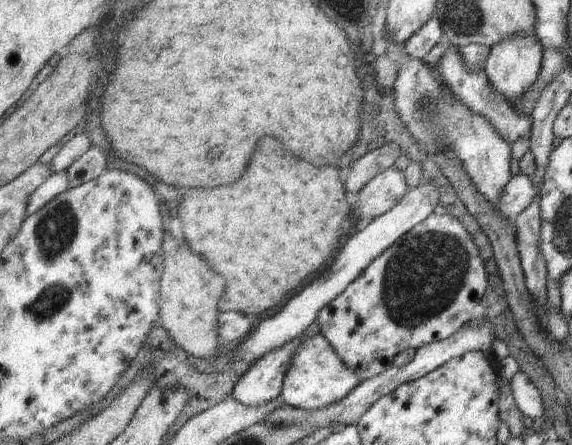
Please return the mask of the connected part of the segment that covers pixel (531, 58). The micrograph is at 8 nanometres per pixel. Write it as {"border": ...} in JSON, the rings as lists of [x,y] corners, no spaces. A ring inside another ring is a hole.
{"border":[[[510,35],[510,37],[502,39],[500,43],[492,45],[487,61],[484,63],[483,71],[488,82],[496,89],[498,95],[508,103],[512,103],[524,91],[530,89],[530,85],[534,83],[538,73],[540,73],[540,63],[541,46],[535,37],[530,37],[530,35]]]}

